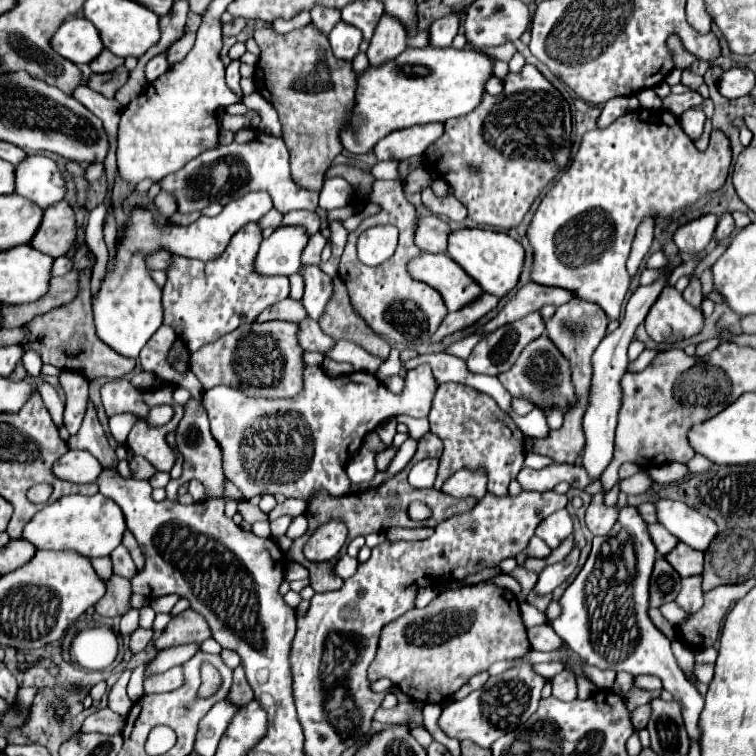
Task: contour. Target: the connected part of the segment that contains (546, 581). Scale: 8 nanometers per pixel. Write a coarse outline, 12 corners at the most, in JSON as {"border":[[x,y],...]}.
{"border":[[579,547],[539,573],[535,591],[559,587],[577,567]]}

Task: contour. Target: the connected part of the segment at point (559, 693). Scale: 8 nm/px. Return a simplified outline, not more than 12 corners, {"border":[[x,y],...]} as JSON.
{"border":[[567,669],[551,679],[553,697],[577,699],[577,681]]}

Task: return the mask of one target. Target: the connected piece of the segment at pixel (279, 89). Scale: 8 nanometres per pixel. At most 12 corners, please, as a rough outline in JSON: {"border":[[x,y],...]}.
{"border":[[313,23],[253,37],[293,179],[321,191],[355,73]]}

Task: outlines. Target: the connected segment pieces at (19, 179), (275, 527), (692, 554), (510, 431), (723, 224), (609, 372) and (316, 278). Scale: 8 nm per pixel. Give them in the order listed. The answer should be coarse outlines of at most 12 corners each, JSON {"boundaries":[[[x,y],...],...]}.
{"boundaries":[[[27,155],[15,167],[15,193],[39,207],[61,201],[55,161]],[[291,517],[271,521],[271,537],[285,535]],[[685,543],[665,555],[681,577],[703,573],[703,551]],[[437,387],[431,431],[443,441],[437,481],[487,469],[509,495],[525,461],[513,419],[485,393]],[[731,213],[721,215],[715,227],[717,241],[729,239],[735,231]],[[669,277],[639,287],[593,355],[583,467],[613,457],[627,347]],[[303,265],[303,307],[319,319],[333,293],[333,279],[317,265]]]}

